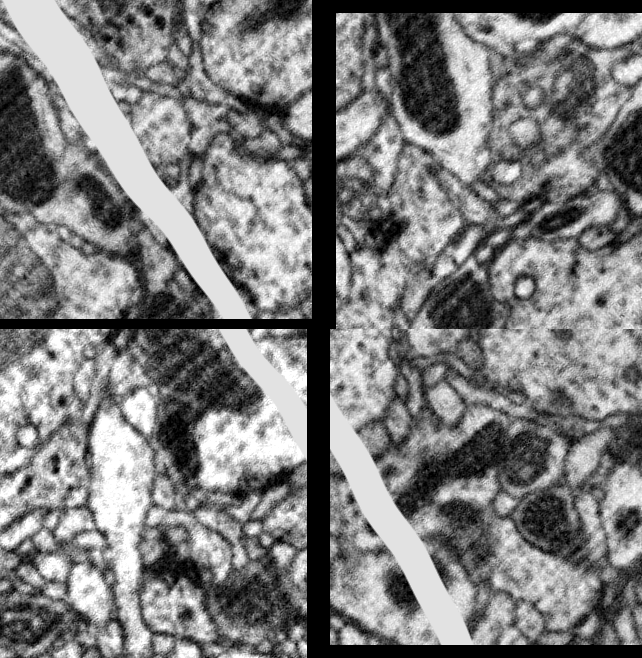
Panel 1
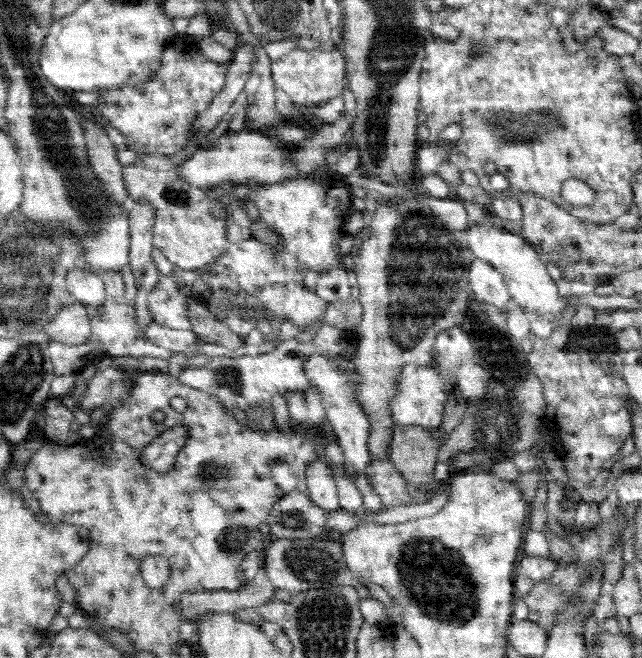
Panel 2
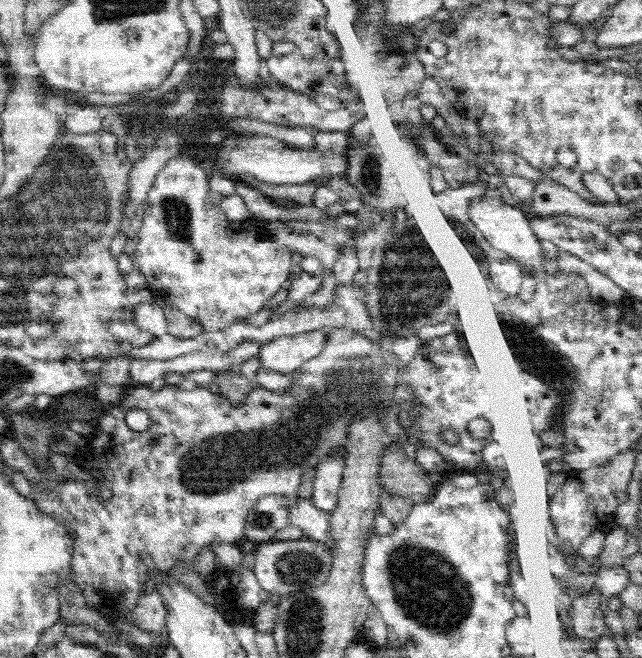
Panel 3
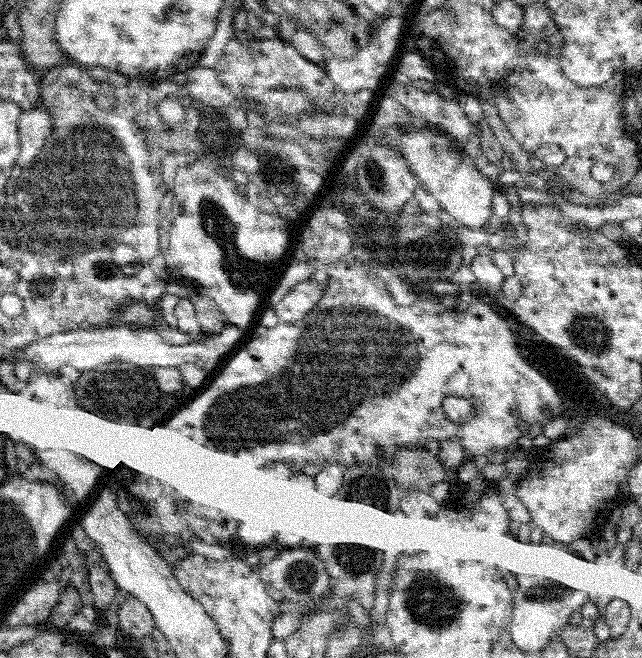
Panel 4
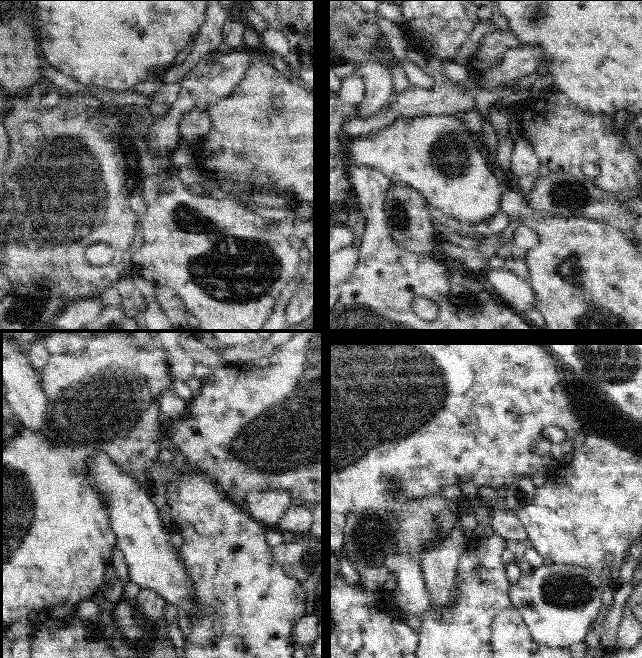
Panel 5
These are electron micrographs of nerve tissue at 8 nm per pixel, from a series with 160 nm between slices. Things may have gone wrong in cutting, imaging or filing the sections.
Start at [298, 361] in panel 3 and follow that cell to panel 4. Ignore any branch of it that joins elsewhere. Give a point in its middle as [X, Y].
[297, 304]

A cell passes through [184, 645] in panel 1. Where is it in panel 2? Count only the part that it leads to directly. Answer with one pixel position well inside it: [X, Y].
[634, 487]

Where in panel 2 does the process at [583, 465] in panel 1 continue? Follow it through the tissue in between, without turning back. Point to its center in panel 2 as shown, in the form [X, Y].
[194, 605]

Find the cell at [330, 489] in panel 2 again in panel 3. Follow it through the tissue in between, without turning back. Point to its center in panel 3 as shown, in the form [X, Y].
[315, 523]

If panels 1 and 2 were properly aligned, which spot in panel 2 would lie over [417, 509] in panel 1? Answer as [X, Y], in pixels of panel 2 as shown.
[410, 524]

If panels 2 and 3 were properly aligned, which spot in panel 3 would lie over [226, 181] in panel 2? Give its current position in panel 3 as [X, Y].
[216, 184]

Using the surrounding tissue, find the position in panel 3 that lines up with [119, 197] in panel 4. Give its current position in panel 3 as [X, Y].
[90, 207]

